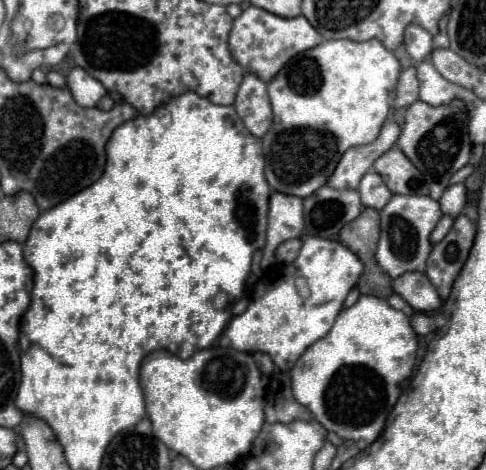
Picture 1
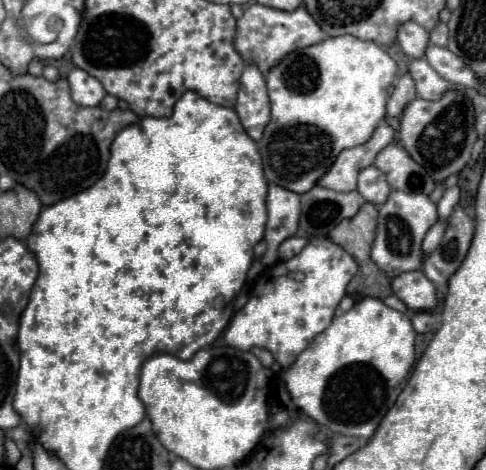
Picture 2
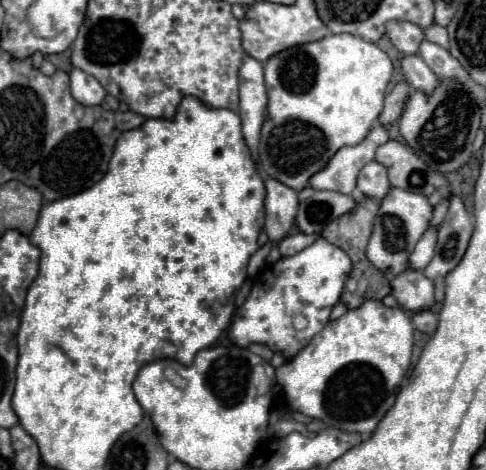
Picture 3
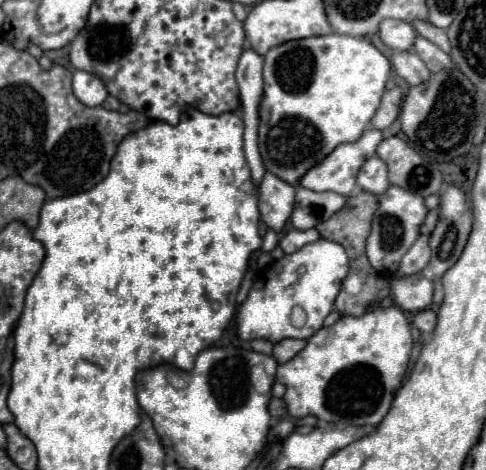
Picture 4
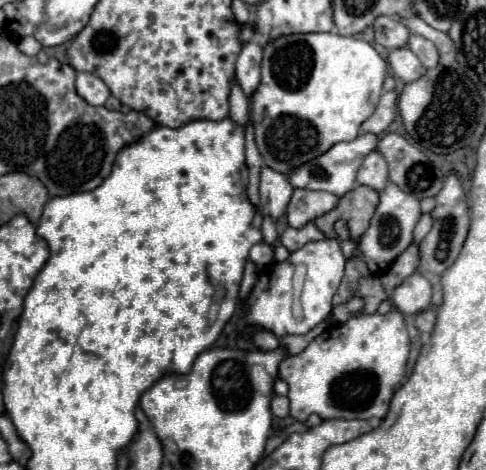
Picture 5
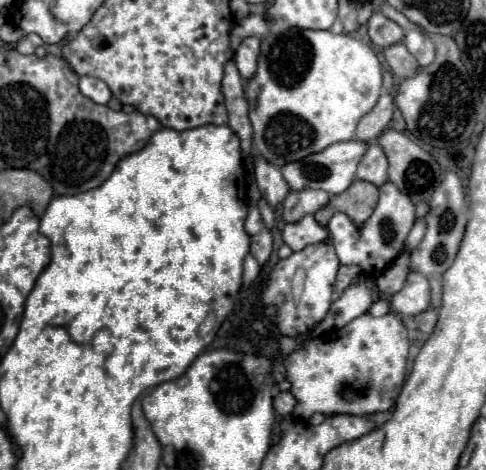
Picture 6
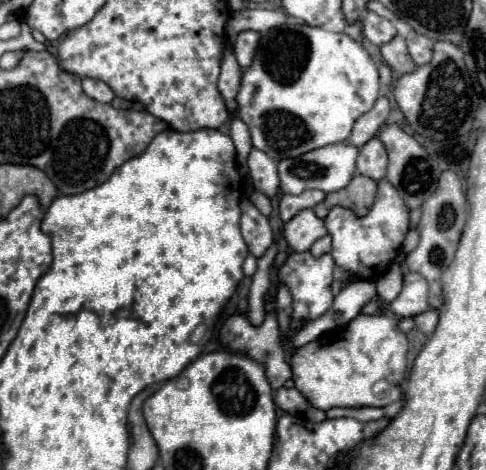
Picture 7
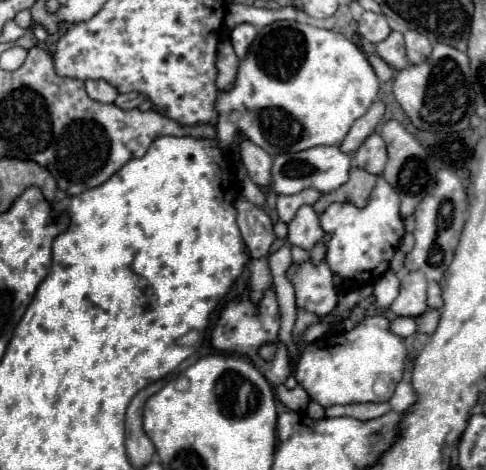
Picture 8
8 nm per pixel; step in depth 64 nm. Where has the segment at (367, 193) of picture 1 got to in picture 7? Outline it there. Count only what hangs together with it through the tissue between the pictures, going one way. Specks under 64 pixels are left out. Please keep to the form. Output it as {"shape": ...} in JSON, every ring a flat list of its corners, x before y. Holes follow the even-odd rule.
{"shape":[[372,138,370,142,366,142,360,148,360,156,358,156,358,162,356,162,356,172,380,182,386,176,386,164,388,164,386,148,382,146,382,142,378,138]]}

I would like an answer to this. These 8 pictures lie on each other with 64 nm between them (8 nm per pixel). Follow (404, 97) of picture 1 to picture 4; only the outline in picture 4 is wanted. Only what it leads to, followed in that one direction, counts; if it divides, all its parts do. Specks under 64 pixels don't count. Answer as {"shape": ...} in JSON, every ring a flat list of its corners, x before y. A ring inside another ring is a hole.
{"shape":[[394,86,392,90,388,90,382,96,382,104,380,104,376,116,372,118,370,126,378,128,378,130,386,130,398,118,398,112,400,112,400,106,402,106,402,98,404,98,404,92,402,92,400,86]]}

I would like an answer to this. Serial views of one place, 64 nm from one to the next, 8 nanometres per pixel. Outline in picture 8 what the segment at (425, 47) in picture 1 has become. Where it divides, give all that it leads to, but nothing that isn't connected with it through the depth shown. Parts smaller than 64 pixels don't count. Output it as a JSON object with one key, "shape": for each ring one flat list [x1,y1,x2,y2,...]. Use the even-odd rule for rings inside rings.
{"shape":[[364,12,360,16,358,30,360,30,360,36,366,38,368,42,372,42,372,44,378,44,380,40,386,40,388,32,392,32,386,16,384,14,374,14,374,12]]}

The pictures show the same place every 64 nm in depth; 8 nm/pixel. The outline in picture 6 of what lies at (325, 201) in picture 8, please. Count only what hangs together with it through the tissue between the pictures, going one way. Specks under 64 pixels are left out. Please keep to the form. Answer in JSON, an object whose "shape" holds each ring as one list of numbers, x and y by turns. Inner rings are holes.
{"shape":[[356,180,346,192,332,196,330,204,324,206,320,212,314,214,316,222,326,226,328,220,336,214,336,212,344,212,346,216,352,218,352,222,356,226,364,224,368,220,368,216,372,214,374,206,378,200,378,188,374,184]]}

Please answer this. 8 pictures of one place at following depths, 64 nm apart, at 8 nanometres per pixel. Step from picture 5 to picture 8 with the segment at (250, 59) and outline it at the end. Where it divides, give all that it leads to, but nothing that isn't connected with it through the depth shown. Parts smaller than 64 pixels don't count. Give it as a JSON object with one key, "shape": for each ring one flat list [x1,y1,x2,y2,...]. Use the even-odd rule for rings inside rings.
{"shape":[[240,24,232,30,230,42,232,42,232,48,240,60,248,54,248,48,254,38,256,38,256,28,252,24]]}

